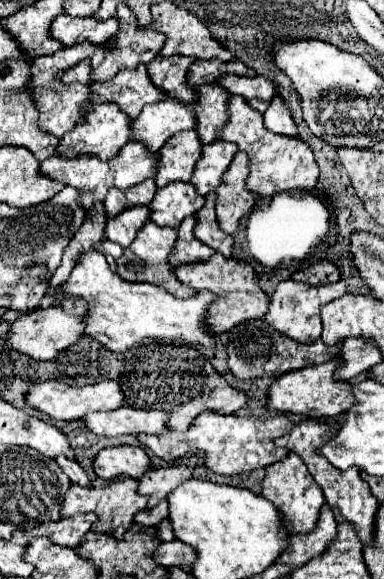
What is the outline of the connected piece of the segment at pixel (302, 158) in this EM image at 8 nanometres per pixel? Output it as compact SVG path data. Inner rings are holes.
M233 95L229 99L229 123L219 133L219 139L233 141L241 151L245 151L251 159L251 175L247 179L247 189L261 195L261 197L273 197L283 191L311 191L317 185L319 167L313 159L313 151L307 143L303 143L299 137L287 137L271 133L263 127L263 115L249 107L245 99L239 99L239 95Z

